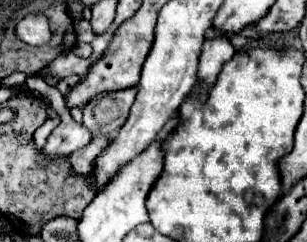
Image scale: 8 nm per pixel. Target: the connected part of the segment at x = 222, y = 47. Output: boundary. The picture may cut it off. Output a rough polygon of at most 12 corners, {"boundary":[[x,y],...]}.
{"boundary":[[226,37],[204,43],[198,67],[200,81],[214,83],[234,55]]}

